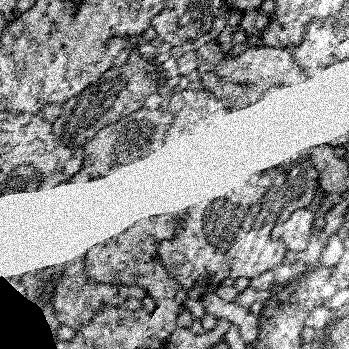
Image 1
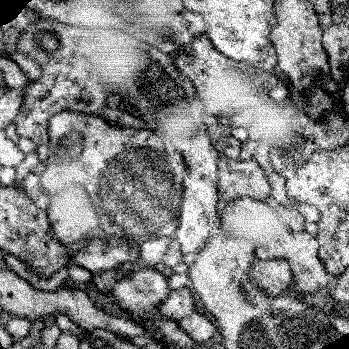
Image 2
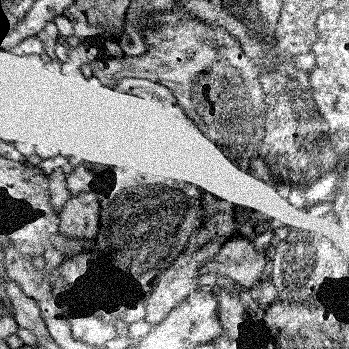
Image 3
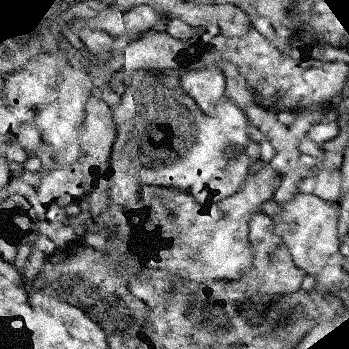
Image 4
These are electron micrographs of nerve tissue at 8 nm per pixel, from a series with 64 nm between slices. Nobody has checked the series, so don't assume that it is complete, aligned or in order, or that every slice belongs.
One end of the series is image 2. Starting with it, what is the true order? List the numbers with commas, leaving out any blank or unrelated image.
2, 3, 4, 1

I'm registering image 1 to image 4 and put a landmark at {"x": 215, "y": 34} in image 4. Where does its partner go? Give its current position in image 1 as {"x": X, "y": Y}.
{"x": 345, "y": 245}

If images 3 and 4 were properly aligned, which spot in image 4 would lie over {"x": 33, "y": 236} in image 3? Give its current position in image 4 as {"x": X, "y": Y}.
{"x": 234, "y": 44}

